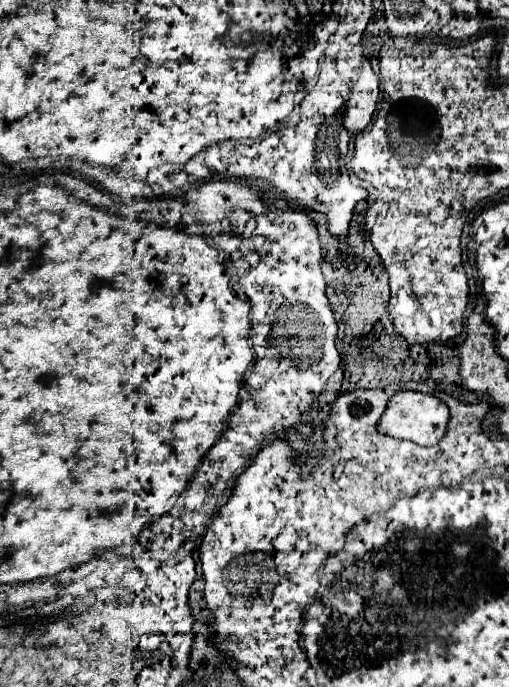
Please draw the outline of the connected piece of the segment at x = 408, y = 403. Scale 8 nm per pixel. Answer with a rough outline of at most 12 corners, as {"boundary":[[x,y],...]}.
{"boundary":[[399,390],[379,430],[419,446],[445,434],[449,408],[435,396]]}

